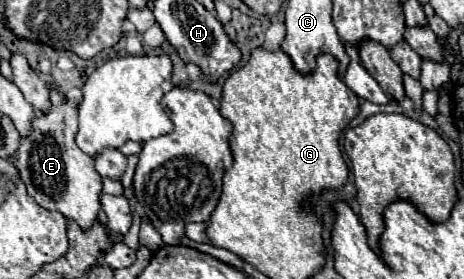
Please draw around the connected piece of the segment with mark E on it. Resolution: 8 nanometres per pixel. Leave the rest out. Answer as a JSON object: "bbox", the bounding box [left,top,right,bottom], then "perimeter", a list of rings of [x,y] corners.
{"bbox":[16,84,102,228],"perimeter":[[[54,84],[50,86],[50,102],[52,102],[50,110],[38,114],[34,118],[32,132],[26,138],[22,138],[18,154],[16,154],[16,166],[20,170],[22,180],[28,186],[30,196],[40,206],[44,206],[46,210],[58,210],[68,220],[76,220],[82,228],[90,228],[94,224],[94,220],[98,218],[98,212],[102,210],[102,204],[100,204],[102,176],[94,170],[94,158],[90,158],[88,154],[82,154],[82,150],[78,150],[76,142],[74,142],[74,134],[78,132],[78,104],[70,102]]]}

